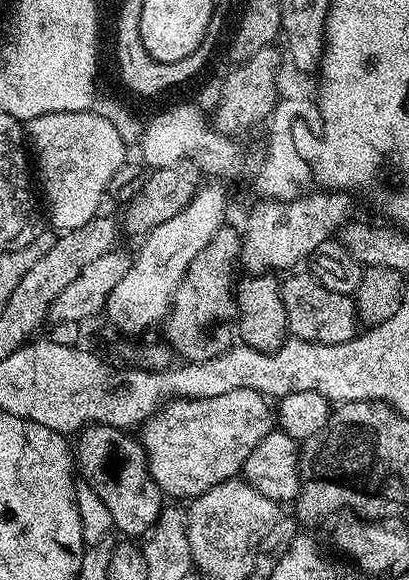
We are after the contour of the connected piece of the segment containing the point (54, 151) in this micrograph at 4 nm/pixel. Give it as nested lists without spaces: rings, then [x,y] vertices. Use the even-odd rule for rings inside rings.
[[[90,109],[51,112],[27,122],[27,142],[35,159],[44,205],[45,202],[49,205],[48,225],[54,231],[83,228],[83,224],[98,217],[100,210],[97,209],[101,201],[106,201],[111,176],[115,176],[127,160],[125,138],[121,134],[124,134],[122,127]]]

